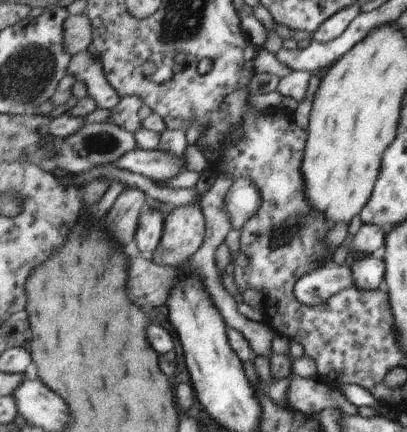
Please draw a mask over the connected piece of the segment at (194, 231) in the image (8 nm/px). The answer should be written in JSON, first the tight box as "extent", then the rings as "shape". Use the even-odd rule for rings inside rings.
{"extent":[153,203,206,267],"shape":[[[199,203],[174,207],[164,222],[163,238],[154,251],[153,263],[179,267],[187,263],[203,246],[206,219]]]}

